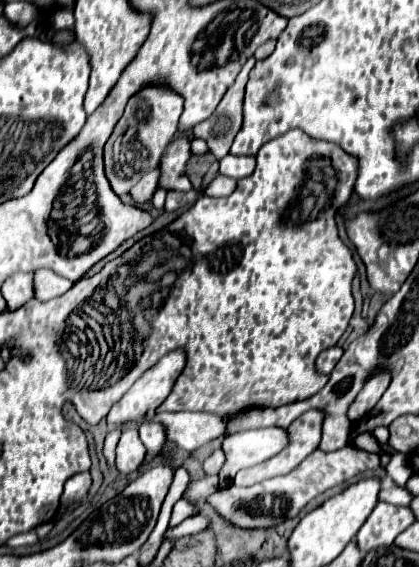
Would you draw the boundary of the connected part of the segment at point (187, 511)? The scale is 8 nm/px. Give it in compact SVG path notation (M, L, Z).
M179 499L179 501L175 503L175 507L173 507L171 521L169 521L169 529L171 529L171 527L177 527L183 519L193 517L193 515L197 515L199 511L201 511L201 507L195 507L195 505L191 505L191 503L187 503L187 501Z

